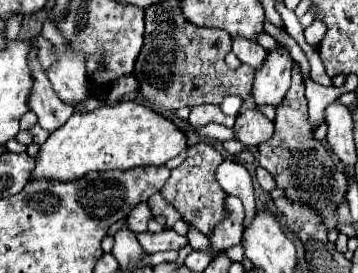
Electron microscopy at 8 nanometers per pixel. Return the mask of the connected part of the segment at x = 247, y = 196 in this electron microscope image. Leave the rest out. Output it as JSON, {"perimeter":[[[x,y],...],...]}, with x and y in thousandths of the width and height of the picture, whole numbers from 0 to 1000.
{"perimeter":[[[626,586],[609,623],[603,623],[603,659],[609,674],[626,689],[631,711],[665,718],[682,740],[687,762],[687,791],[682,791],[682,835],[693,835],[715,791],[715,762],[709,762],[709,689],[704,689],[704,652],[693,637],[693,623],[654,593],[654,586]]]}

